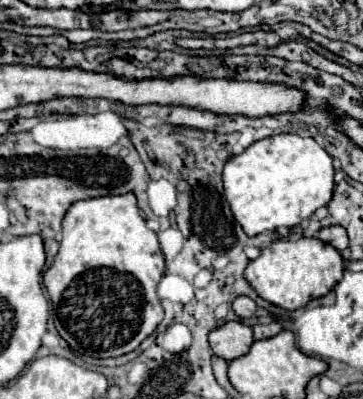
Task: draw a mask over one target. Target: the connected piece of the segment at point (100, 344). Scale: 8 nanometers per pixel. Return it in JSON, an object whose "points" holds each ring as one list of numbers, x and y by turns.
{"points":[[135,194,105,196,75,202,63,218,63,240,43,284,55,308,55,326,73,352,91,358,117,358,133,352,163,320,157,284,165,274,165,260,157,234,147,228,137,208]]}

